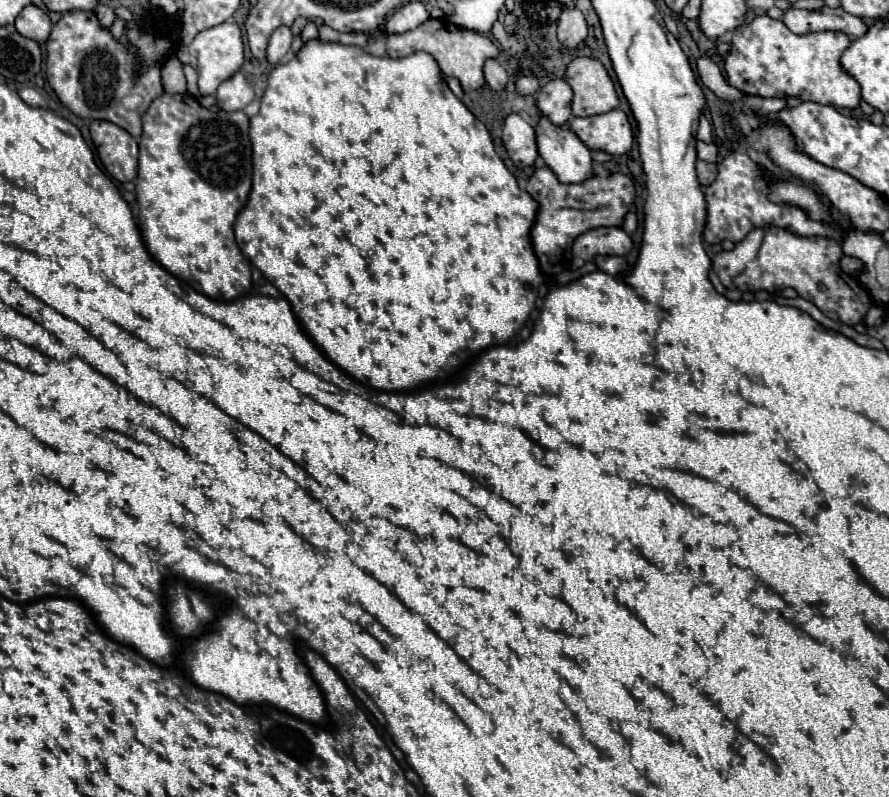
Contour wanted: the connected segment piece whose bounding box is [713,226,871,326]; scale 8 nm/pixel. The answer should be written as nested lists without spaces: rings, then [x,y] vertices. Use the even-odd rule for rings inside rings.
[[[765,226],[751,230],[731,252],[721,252],[713,258],[713,270],[725,288],[737,288],[741,292],[779,292],[783,288],[795,288],[797,294],[813,302],[823,314],[833,320],[841,320],[849,326],[859,324],[871,308],[871,296],[859,282],[847,276],[839,268],[843,252],[837,240],[831,238],[803,238],[789,230]]]

